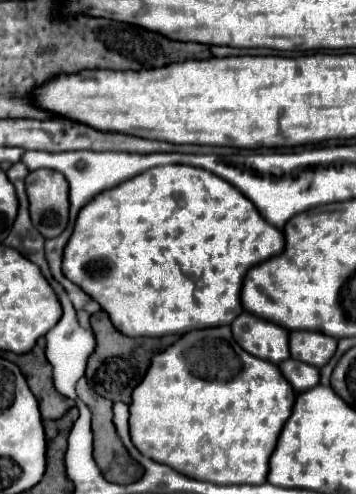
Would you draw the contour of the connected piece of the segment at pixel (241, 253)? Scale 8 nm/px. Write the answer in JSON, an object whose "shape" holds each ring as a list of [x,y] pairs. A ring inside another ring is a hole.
{"shape":[[[164,165],[164,167],[154,167],[148,169],[120,185],[116,189],[106,189],[104,193],[98,193],[84,209],[80,209],[74,231],[64,247],[64,257],[62,257],[62,273],[78,285],[84,293],[88,293],[110,317],[112,325],[128,337],[164,337],[164,335],[184,335],[192,329],[204,329],[212,325],[230,325],[240,313],[240,285],[244,281],[244,273],[252,267],[258,265],[260,261],[266,261],[268,257],[274,257],[284,249],[284,235],[280,229],[274,225],[268,225],[252,201],[248,201],[236,187],[228,185],[228,181],[216,177],[214,173],[208,173],[206,169],[200,167],[190,167],[190,165]]]}

